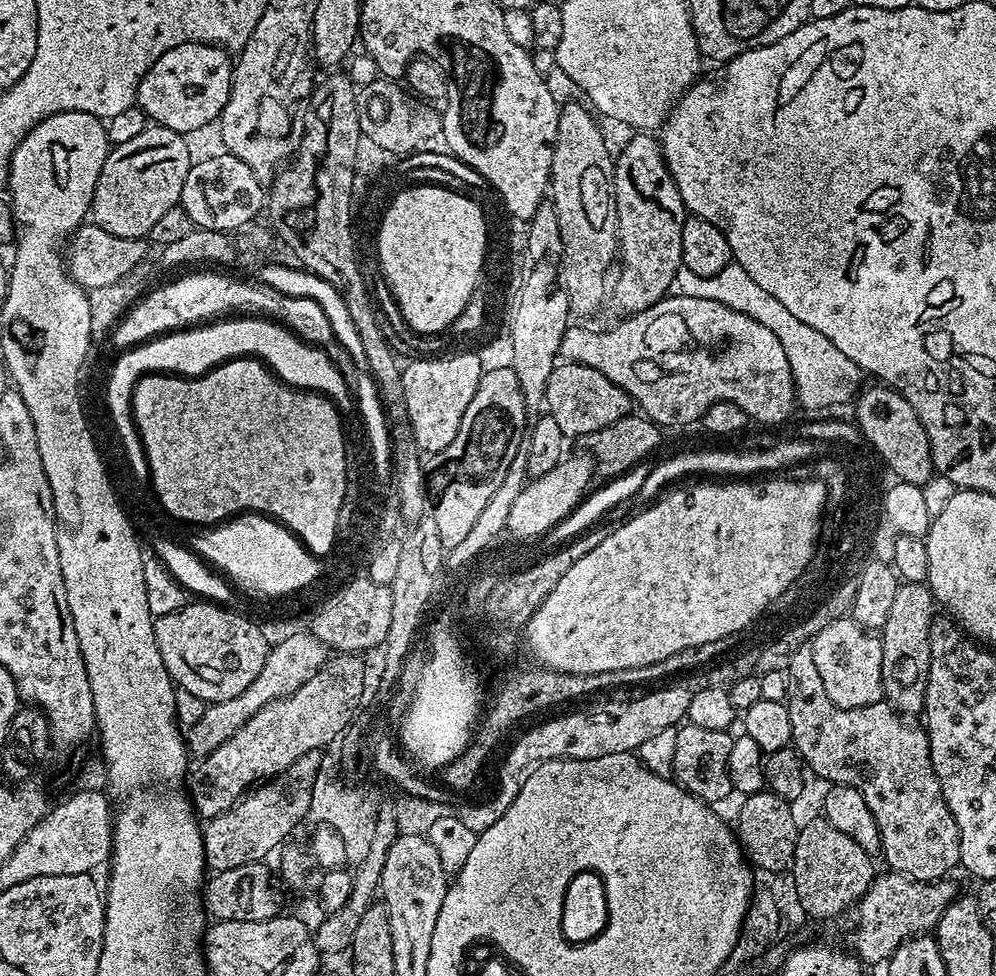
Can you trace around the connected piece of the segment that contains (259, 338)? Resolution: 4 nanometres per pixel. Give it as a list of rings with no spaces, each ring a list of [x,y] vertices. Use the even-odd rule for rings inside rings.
[[[267,322],[261,324],[224,324],[224,328],[190,328],[176,330],[159,338],[133,347],[120,354],[112,373],[108,376],[108,416],[116,427],[116,436],[124,447],[123,459],[136,460],[140,464],[140,455],[144,446],[139,431],[134,430],[132,415],[132,393],[136,381],[145,374],[183,374],[185,377],[201,375],[225,360],[237,358],[259,358],[279,379],[297,390],[311,390],[323,394],[337,409],[352,408],[354,396],[348,392],[348,384],[344,381],[343,371],[339,367],[328,368],[328,360],[324,356],[316,356],[316,352],[308,352],[308,348],[300,348],[296,340],[288,340],[284,332],[276,332],[276,328],[268,328]]]

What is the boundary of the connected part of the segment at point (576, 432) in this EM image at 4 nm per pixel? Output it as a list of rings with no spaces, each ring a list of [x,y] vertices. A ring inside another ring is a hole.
[[[571,362],[555,365],[545,388],[544,404],[547,415],[552,416],[554,422],[558,422],[565,438],[587,438],[593,432],[618,422],[618,418],[627,416],[630,412],[629,397],[614,382],[610,382],[610,378],[598,374],[598,370],[590,366]]]

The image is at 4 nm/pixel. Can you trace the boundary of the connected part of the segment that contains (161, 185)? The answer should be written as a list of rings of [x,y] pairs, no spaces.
[[[147,126],[130,142],[113,147],[109,151],[106,162],[98,174],[98,182],[94,186],[91,219],[102,230],[114,234],[118,238],[147,237],[150,226],[166,214],[166,210],[177,207],[182,194],[182,182],[186,182],[186,174],[192,169],[194,156],[188,153],[188,144],[183,135],[169,128]]]

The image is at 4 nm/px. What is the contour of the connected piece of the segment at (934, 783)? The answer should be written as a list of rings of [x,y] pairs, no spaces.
[[[811,646],[798,648],[792,652],[786,669],[788,673],[788,699],[786,701],[790,710],[790,726],[792,727],[792,743],[791,747],[795,748],[803,758],[807,771],[812,772],[822,779],[828,780],[829,785],[849,784],[858,790],[858,794],[862,794],[862,798],[866,798],[866,806],[870,806],[870,814],[874,814],[874,822],[878,826],[878,834],[880,835],[880,852],[884,860],[888,863],[887,867],[894,872],[901,872],[904,876],[911,876],[913,880],[942,880],[949,875],[948,871],[954,869],[960,862],[960,835],[958,834],[958,826],[954,822],[954,814],[950,814],[950,810],[944,801],[944,795],[940,789],[938,778],[934,774],[934,766],[930,758],[930,746],[928,745],[928,733],[923,723],[917,722],[915,719],[909,718],[896,711],[887,700],[881,698],[878,702],[874,702],[870,706],[862,706],[861,708],[840,708],[836,704],[830,702],[830,698],[826,694],[826,686],[822,686],[822,677],[818,675],[818,666],[814,666],[814,650]]]

